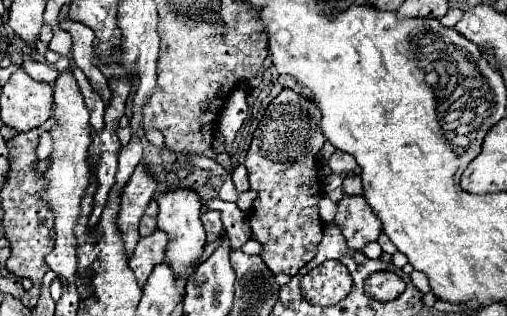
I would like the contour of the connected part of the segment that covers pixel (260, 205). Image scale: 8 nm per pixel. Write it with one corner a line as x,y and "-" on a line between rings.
289,88
281,90
281,94
275,96
273,102
267,106
253,134
253,142
249,146
247,158
243,162
243,166
249,170
251,190
257,192
257,198
253,200
253,212
249,214
249,224
253,230
251,238
263,246
261,258
265,260
265,264
269,266
273,274
285,272
289,276
295,276
307,262
315,258
317,246
321,242
325,224
319,216
319,198
323,196
323,182
317,172
319,170
317,152
325,144
325,136
321,134
319,118
321,118
321,112
309,98

